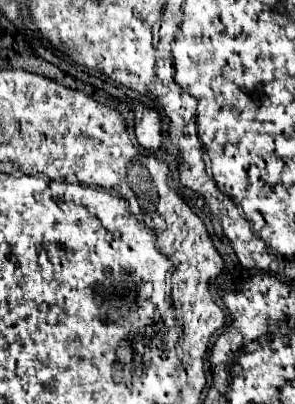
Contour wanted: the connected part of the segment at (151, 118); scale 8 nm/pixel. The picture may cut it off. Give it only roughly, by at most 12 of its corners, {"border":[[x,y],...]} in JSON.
{"border":[[136,105],[134,135],[142,149],[160,147],[160,119]]}

